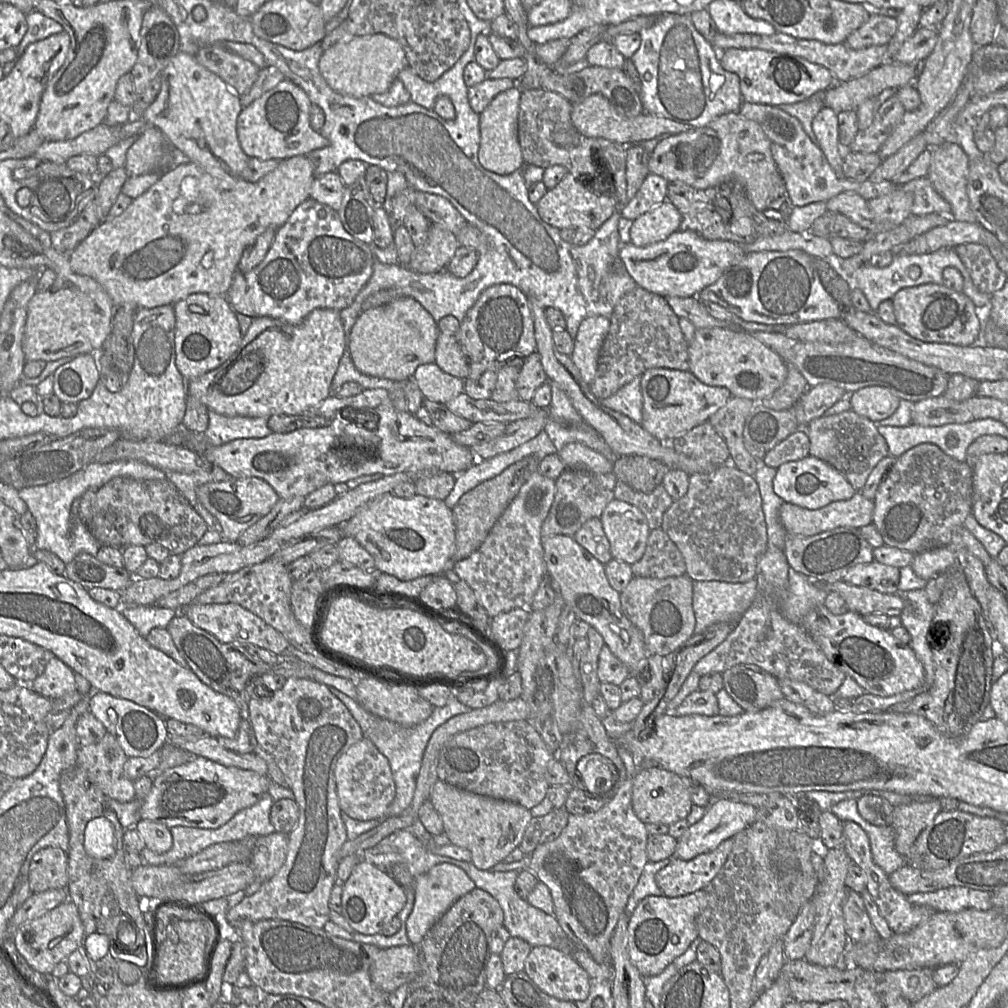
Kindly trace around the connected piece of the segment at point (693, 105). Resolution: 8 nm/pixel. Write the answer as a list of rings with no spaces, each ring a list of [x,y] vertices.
[[[661,14],[653,26],[639,34],[640,46],[630,59],[638,72],[640,99],[645,112],[693,128],[701,128],[723,114],[738,112],[743,103],[739,77],[721,67],[717,49],[695,29],[689,16]]]

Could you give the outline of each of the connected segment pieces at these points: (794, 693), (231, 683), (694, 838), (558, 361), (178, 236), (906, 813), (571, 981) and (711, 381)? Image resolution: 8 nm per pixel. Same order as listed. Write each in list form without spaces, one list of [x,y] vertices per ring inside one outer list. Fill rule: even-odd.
[[[778,679],[778,684],[785,698],[804,706],[814,714],[825,715],[835,710],[833,697],[820,693],[805,683]]]
[[[178,613],[167,626],[172,640],[185,665],[207,686],[235,701],[241,718],[249,720],[248,703],[245,686],[248,679],[255,674],[269,672],[274,665],[263,662],[251,655],[240,642],[222,643],[209,632],[194,625],[183,613]]]
[[[723,797],[714,798],[707,807],[703,818],[689,828],[677,839],[675,856],[682,860],[691,860],[694,857],[714,850],[721,842],[733,838],[737,833],[758,821],[758,810],[752,805],[732,801]]]
[[[530,299],[530,306],[534,318],[534,334],[536,340],[536,352],[540,355],[541,364],[550,383],[556,384],[571,401],[584,422],[594,429],[607,443],[612,452],[619,456],[642,455],[656,459],[669,468],[675,468],[689,475],[696,473],[709,473],[721,465],[713,465],[705,460],[696,460],[676,452],[667,441],[660,441],[650,435],[640,424],[635,423],[627,416],[603,406],[591,393],[590,385],[585,383],[580,372],[568,355],[558,352],[553,343],[553,330],[549,326],[545,309],[535,299]]]
[[[308,155],[280,160],[272,172],[256,182],[231,175],[213,175],[193,162],[165,170],[160,179],[114,218],[101,221],[69,254],[72,270],[90,276],[107,291],[116,306],[133,309],[174,305],[193,293],[227,295],[243,252],[268,228],[284,225],[293,211],[310,197],[315,179]]]
[[[939,799],[912,801],[893,809],[890,825],[896,833],[895,848],[903,857],[908,857],[918,835],[942,811]]]
[[[532,947],[523,971],[542,991],[559,1000],[583,1001],[589,995],[590,976],[571,953],[558,948]]]
[[[697,328],[694,338],[688,343],[689,369],[698,380],[708,386],[725,387],[732,396],[748,398],[754,402],[775,392],[785,381],[787,365],[771,348],[767,347],[751,334],[723,328]]]

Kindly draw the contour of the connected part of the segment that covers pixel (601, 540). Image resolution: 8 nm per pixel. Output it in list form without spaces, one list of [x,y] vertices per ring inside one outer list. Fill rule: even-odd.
[[[594,517],[587,520],[573,537],[602,564],[605,565],[612,559],[610,543],[604,532],[601,518]]]

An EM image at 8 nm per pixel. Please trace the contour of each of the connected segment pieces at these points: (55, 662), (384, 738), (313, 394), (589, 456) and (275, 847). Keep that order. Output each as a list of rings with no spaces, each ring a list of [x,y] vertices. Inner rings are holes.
[[[53,657],[44,672],[29,687],[49,699],[58,699],[75,690],[75,672],[60,659]]]
[[[333,687],[328,688],[347,707],[353,718],[360,725],[364,738],[369,739],[387,758],[395,782],[395,797],[387,808],[385,818],[401,815],[412,802],[416,787],[416,778],[421,767],[424,751],[432,733],[452,717],[467,713],[471,709],[460,703],[455,693],[452,692],[447,703],[442,707],[434,707],[431,715],[426,720],[412,727],[404,727],[368,713],[357,701]]]
[[[317,308],[297,325],[268,316],[256,317],[236,352],[219,367],[187,382],[187,392],[205,404],[209,411],[226,416],[269,418],[276,414],[306,413],[332,394],[330,385],[344,349],[345,332],[340,311]]]
[[[569,443],[558,451],[558,455],[565,469],[580,469],[598,474],[613,472],[614,460],[582,443]]]
[[[274,832],[257,837],[251,853],[250,865],[255,875],[254,883],[246,889],[253,893],[274,876],[283,865],[288,849],[288,834]]]

